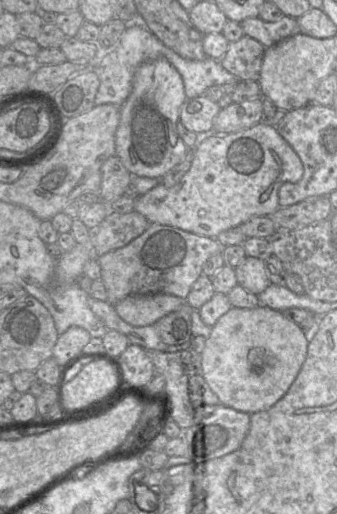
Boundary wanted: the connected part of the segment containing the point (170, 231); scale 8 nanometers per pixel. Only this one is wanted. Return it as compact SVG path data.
M151 223L137 238L122 248L97 257L101 268L101 280L107 291L107 302L115 305L130 295L164 293L186 299L192 284L202 275L207 259L222 253L223 246L216 238L203 237L176 227Z

